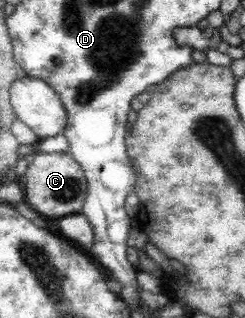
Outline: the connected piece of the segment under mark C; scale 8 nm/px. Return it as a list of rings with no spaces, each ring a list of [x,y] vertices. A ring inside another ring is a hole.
[[[68,152],[35,154],[25,172],[27,176],[23,199],[38,214],[62,218],[82,211],[88,191],[88,181],[82,166]]]

